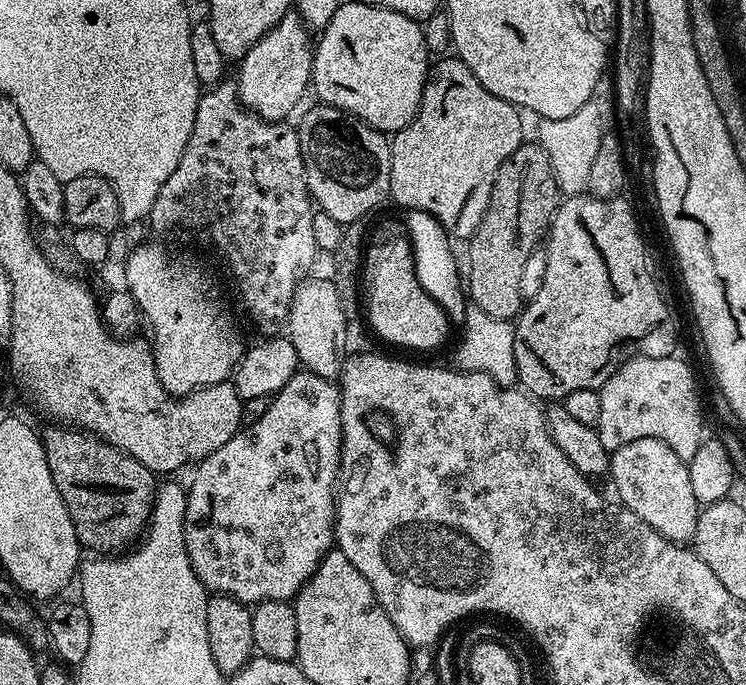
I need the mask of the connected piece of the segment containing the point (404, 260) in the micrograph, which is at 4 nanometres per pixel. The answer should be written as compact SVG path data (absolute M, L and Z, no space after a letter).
M388 220L377 230L376 233L373 234L373 236L371 233L370 239L367 241L364 250L364 258L362 261L362 288L363 291L364 288L368 291L368 320L372 323L373 330L376 331L377 334L388 344L397 344L400 348L436 348L443 342L444 335L450 330L450 323L444 310L441 309L438 302L436 302L434 298L422 288L422 283L418 280L418 274L415 270L415 254L412 252L411 238L408 236L408 231L405 228L405 225L401 223L400 220L399 222L396 220Z

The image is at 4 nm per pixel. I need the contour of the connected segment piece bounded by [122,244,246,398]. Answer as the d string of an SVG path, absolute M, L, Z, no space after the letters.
M136 244L128 253L127 263L123 265L126 291L136 303L139 315L148 319L152 327L150 343L152 357L158 378L171 396L188 396L200 388L211 384L223 384L233 375L236 363L243 356L246 341L240 337L232 316L212 297L208 280L188 260L171 256L160 244Z

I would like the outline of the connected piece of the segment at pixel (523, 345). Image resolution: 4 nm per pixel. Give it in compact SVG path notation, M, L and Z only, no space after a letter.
M581 194L561 199L546 232L546 251L548 261L542 290L523 305L514 321L516 379L525 393L541 401L556 402L574 390L599 390L608 381L609 369L621 363L622 356L616 353L619 344L625 344L629 353L650 358L670 356L677 351L672 312L656 285L656 276L648 265L648 248L640 237L636 216L624 198Z

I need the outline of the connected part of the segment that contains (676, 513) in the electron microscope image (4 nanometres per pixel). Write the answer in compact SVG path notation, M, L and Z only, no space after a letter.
M638 438L638 442L626 442L626 446L611 453L610 480L616 483L619 503L638 514L642 522L654 526L654 530L668 540L691 541L696 533L698 505L690 487L687 463L678 458L666 442L658 442L658 438Z

